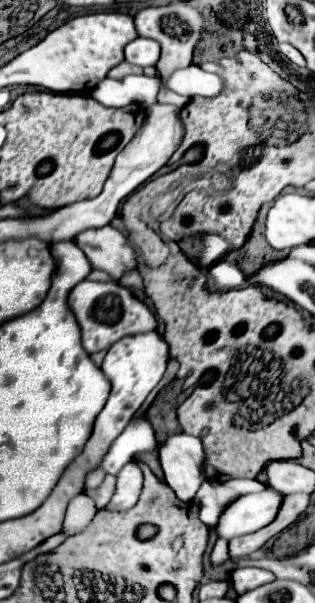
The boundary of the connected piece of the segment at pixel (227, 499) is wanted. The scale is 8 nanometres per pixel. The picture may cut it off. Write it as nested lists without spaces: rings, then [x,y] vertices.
[[[205,480],[199,486],[193,502],[199,506],[199,518],[201,518],[201,522],[207,524],[209,528],[215,528],[221,512],[233,500],[237,500],[243,494],[261,492],[261,490],[267,490],[267,486],[261,484],[259,480],[229,480],[227,484]]]

